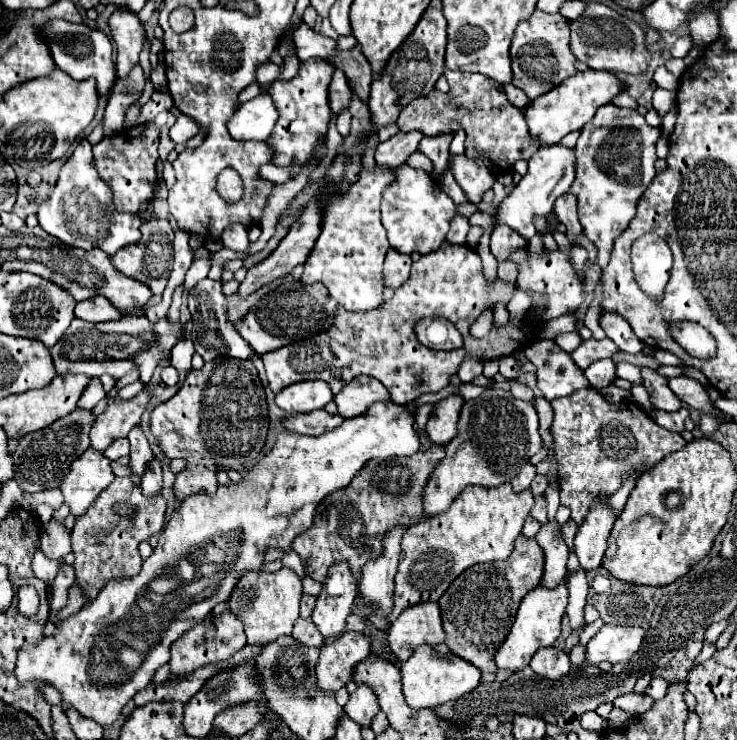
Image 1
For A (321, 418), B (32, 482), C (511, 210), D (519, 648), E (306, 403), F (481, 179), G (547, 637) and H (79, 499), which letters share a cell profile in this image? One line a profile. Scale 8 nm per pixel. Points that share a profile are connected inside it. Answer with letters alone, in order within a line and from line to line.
A
B
C
D G
E
F
H

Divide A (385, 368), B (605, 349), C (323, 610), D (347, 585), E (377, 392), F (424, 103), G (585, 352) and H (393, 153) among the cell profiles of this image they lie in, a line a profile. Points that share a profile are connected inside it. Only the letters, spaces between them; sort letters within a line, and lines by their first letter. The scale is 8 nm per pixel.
A
B G
C D
E
F
H

